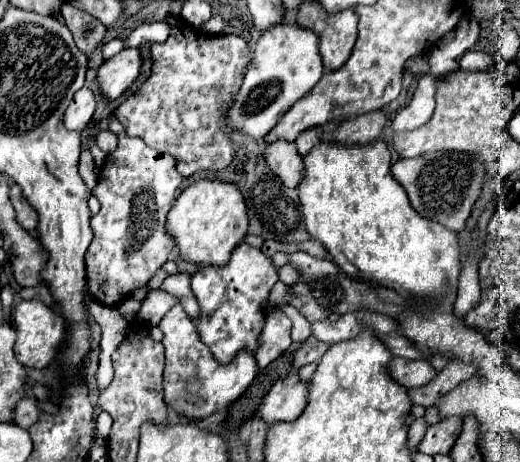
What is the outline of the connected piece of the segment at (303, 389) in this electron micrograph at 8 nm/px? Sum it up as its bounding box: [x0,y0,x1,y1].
[259,373,309,423]

